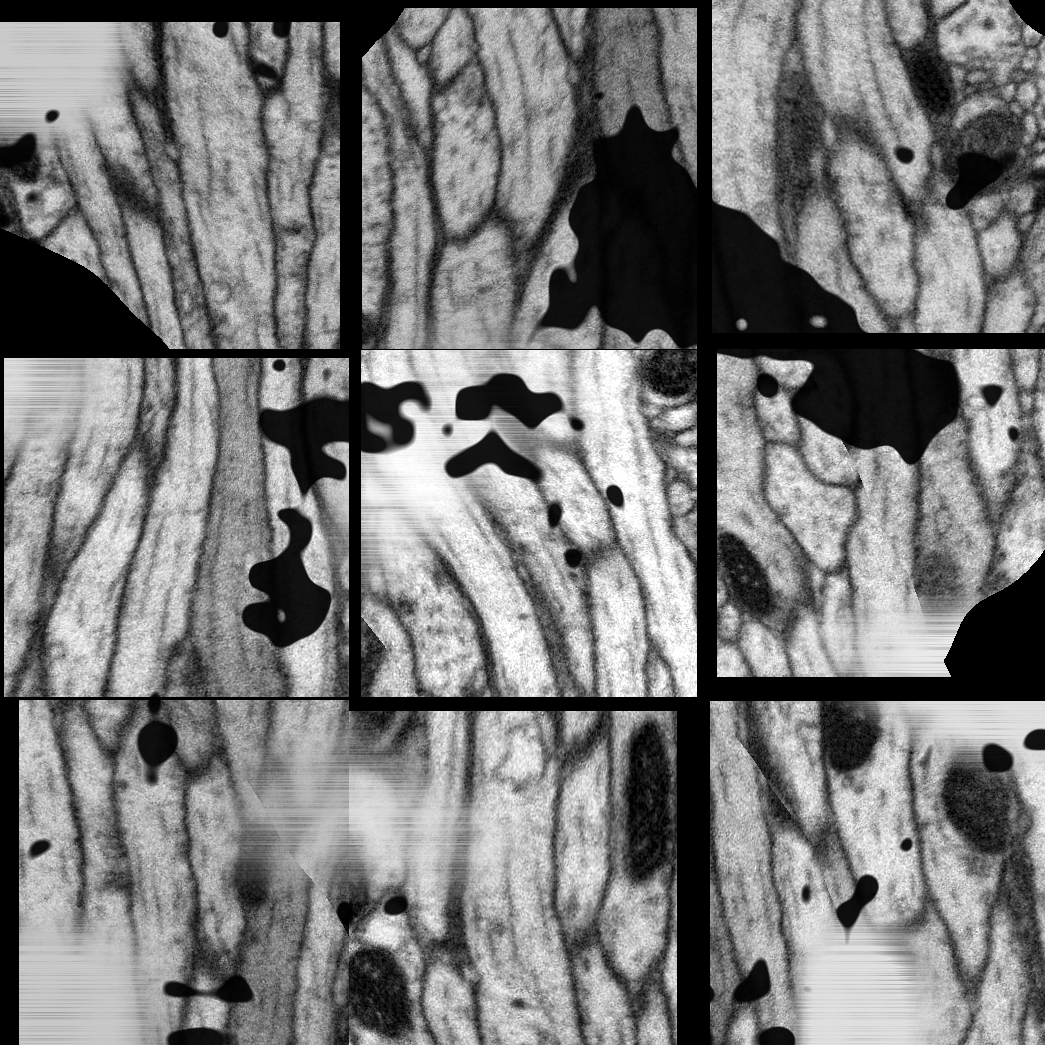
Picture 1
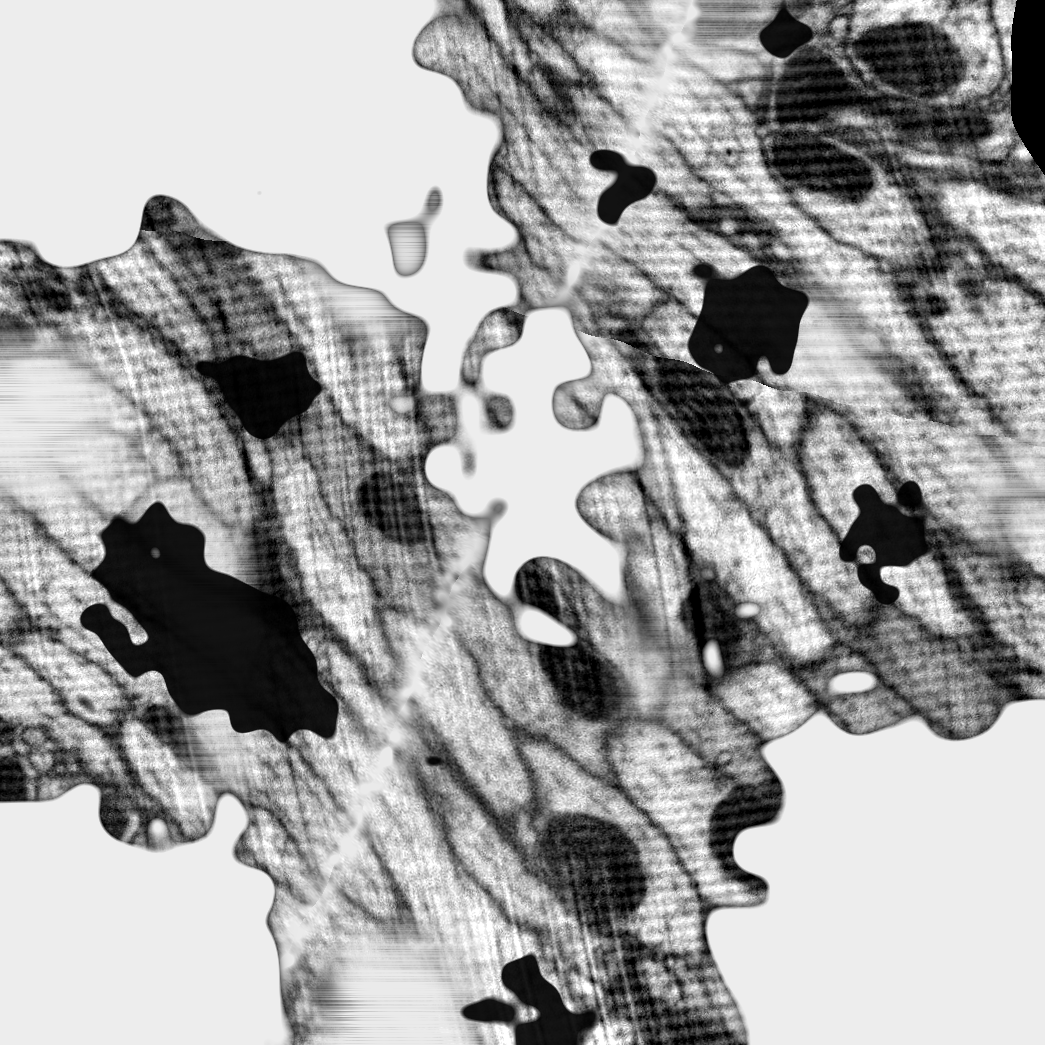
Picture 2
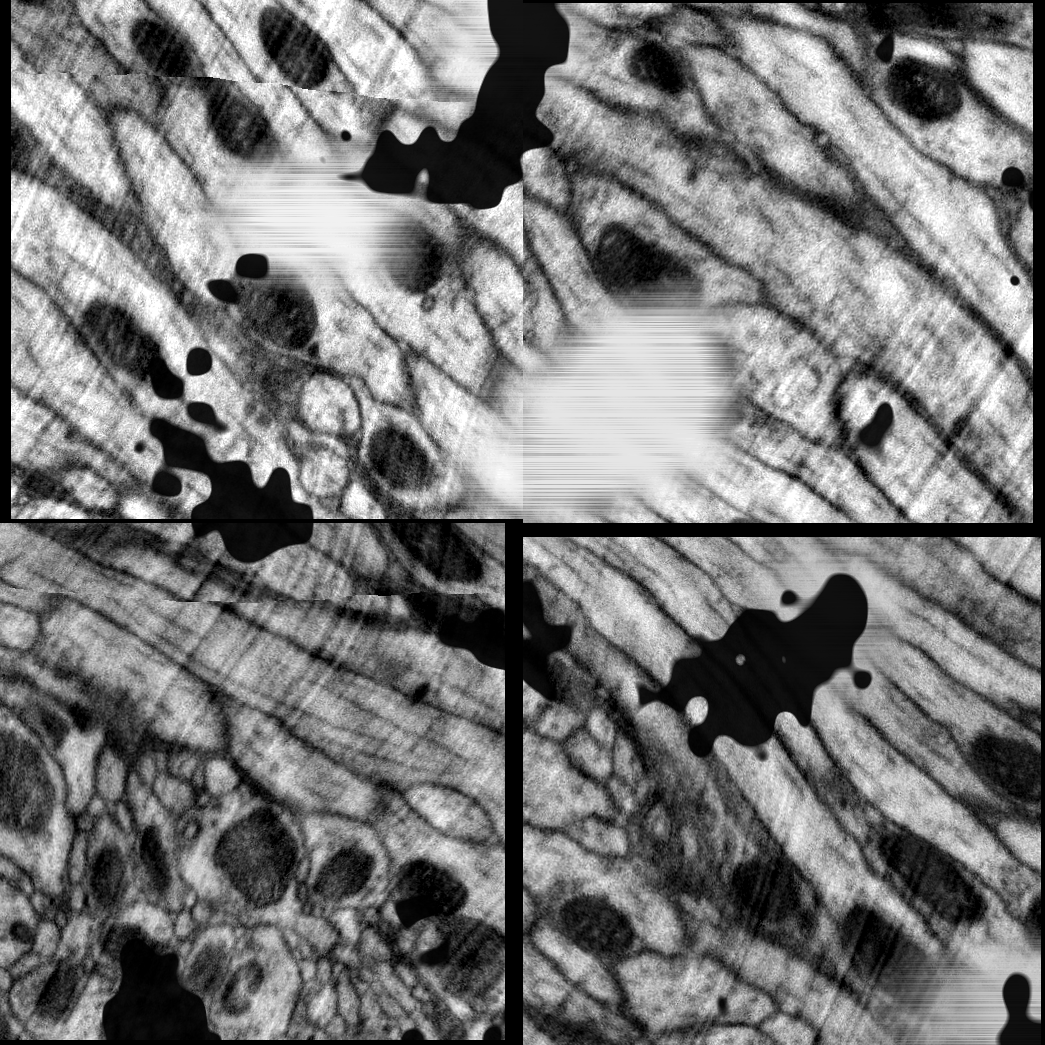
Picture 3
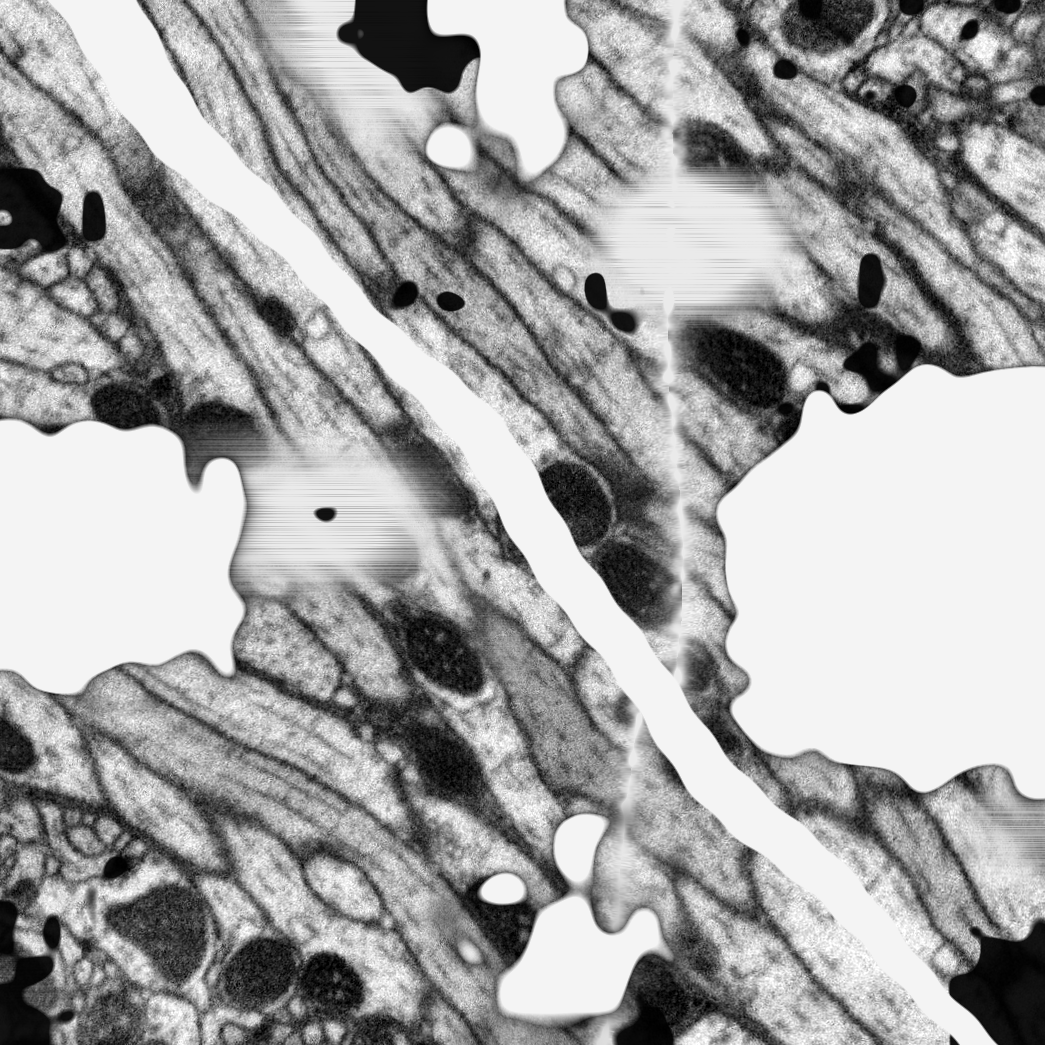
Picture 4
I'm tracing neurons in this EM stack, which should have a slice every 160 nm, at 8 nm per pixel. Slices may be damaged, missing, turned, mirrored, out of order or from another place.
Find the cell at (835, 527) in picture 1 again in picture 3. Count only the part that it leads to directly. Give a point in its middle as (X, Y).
(665, 994)

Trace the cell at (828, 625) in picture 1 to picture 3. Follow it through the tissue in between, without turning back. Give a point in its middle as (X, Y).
(588, 971)

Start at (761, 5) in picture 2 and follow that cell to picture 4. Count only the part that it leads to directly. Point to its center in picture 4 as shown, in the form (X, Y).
(826, 27)

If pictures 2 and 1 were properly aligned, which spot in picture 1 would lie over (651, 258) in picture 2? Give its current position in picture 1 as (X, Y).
(540, 926)

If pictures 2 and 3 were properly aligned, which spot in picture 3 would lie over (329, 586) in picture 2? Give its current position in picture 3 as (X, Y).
(457, 585)

